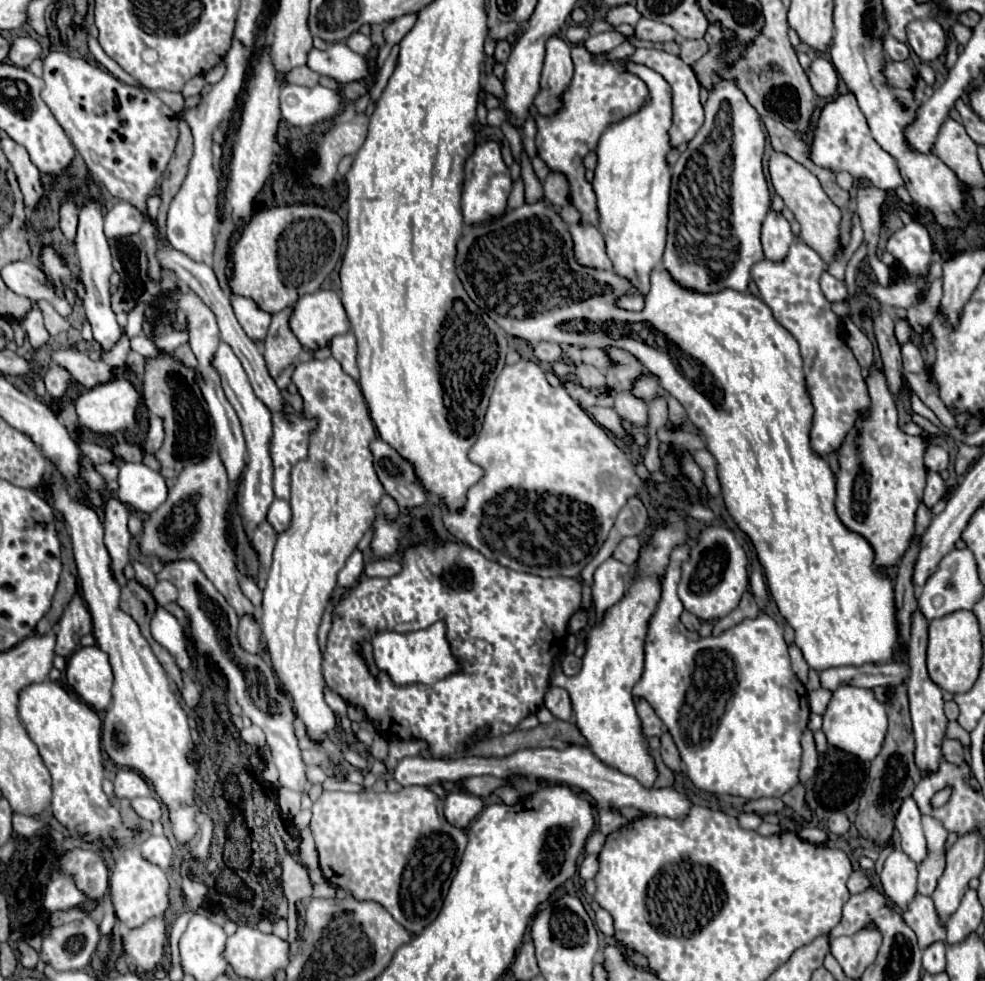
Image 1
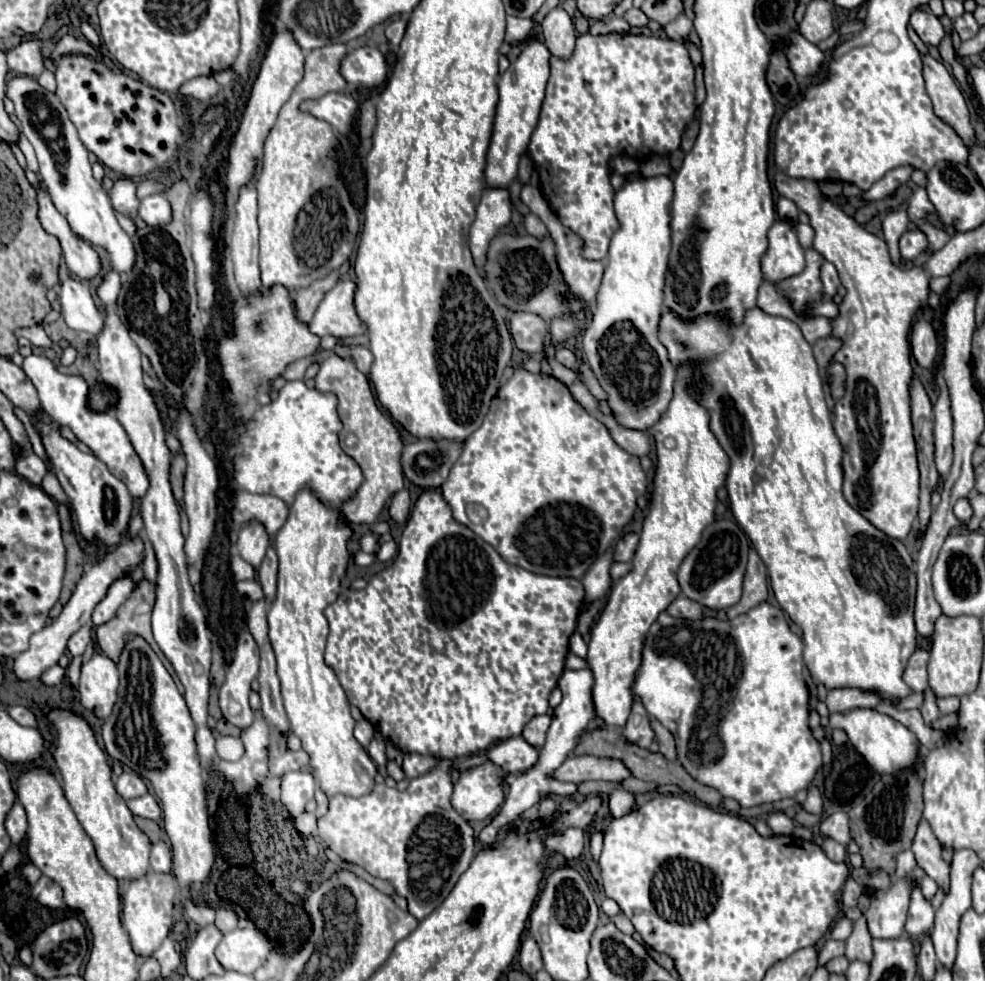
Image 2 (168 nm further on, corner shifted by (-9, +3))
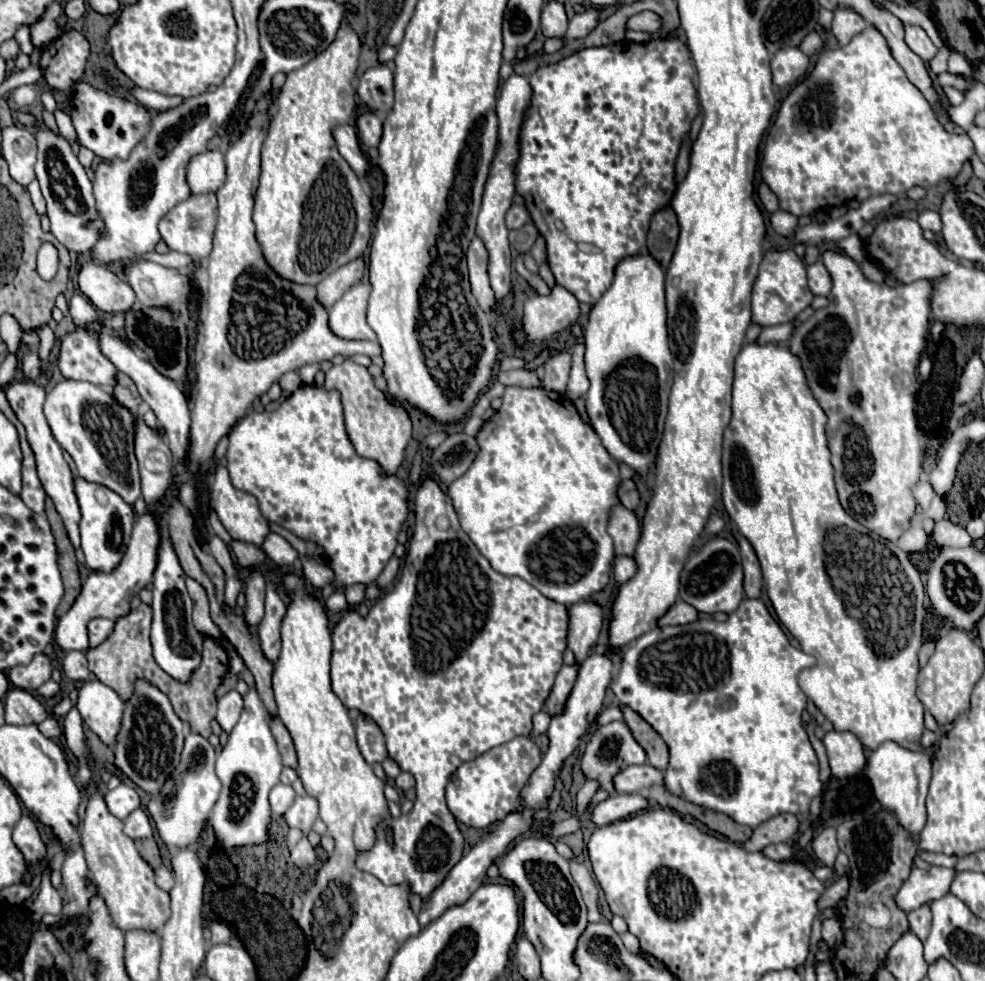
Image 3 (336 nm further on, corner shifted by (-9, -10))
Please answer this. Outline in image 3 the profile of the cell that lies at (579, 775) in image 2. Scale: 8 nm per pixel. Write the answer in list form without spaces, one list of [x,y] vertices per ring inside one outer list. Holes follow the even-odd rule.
[[[650,764],[628,766],[624,772],[614,776],[614,786],[618,792],[646,792],[650,786],[664,780],[662,772]]]

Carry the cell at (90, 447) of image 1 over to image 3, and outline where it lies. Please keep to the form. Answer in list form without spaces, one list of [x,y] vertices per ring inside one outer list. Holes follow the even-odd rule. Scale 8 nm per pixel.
[[[22,380],[22,382],[12,382],[8,388],[6,388],[6,396],[8,396],[8,402],[12,404],[18,420],[24,424],[26,428],[26,434],[28,434],[28,442],[36,454],[36,464],[38,464],[38,478],[46,490],[46,494],[52,498],[60,518],[64,520],[64,526],[66,526],[66,532],[68,532],[68,538],[72,542],[74,548],[80,548],[80,532],[78,532],[78,520],[80,520],[80,508],[78,508],[78,498],[76,498],[76,492],[74,492],[74,474],[70,470],[70,466],[66,464],[66,460],[63,458],[63,450],[58,446],[58,442],[54,440],[52,432],[50,432],[50,426],[44,418],[44,412],[42,412],[42,406],[44,406],[44,388],[36,382],[30,382],[30,380]]]

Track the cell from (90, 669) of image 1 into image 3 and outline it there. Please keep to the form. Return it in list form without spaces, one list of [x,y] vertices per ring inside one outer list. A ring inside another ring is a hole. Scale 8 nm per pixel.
[[[98,678],[80,686],[78,710],[82,720],[110,748],[114,748],[114,740],[122,724],[122,708],[122,698]]]

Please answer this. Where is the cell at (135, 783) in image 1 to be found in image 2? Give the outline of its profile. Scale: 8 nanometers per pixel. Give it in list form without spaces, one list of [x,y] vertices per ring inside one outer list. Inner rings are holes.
[[[124,769],[124,773],[116,781],[116,789],[124,799],[134,799],[134,797],[148,793],[144,779],[138,773],[134,773],[132,769]]]

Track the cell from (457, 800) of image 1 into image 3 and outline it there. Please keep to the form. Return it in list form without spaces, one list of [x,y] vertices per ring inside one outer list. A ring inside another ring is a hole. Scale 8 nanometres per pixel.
[[[516,736],[514,740],[494,746],[478,758],[460,764],[446,786],[446,804],[450,812],[458,822],[474,828],[490,828],[510,812],[520,812],[520,792],[528,784],[530,774],[538,768],[540,760],[542,754],[538,744],[530,736]]]

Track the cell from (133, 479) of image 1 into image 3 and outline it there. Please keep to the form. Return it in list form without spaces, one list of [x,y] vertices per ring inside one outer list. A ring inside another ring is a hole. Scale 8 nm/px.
[[[64,380],[62,384],[56,384],[52,392],[48,392],[44,416],[50,424],[56,442],[62,446],[62,450],[66,450],[72,456],[76,464],[76,474],[80,478],[114,490],[128,504],[136,502],[136,498],[140,496],[140,474],[134,456],[134,416],[130,416],[130,412],[126,412],[126,408],[122,408],[122,404],[114,400],[112,390],[104,390],[90,382]],[[106,430],[114,430],[114,448],[112,436],[110,440],[104,436]],[[94,432],[100,432],[100,436],[94,436]]]

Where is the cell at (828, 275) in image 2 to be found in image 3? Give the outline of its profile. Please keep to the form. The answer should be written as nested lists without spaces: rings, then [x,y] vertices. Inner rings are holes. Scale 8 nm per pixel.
[[[816,260],[814,264],[806,266],[808,270],[808,288],[814,296],[828,296],[830,288],[832,288],[832,280],[830,274],[826,270],[826,266],[822,264],[822,260]]]

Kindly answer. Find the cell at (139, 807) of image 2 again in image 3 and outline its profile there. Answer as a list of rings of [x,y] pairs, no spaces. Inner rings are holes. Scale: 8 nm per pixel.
[[[134,810],[126,820],[124,820],[124,834],[132,840],[140,840],[140,838],[152,838],[154,830],[150,824],[150,818],[144,810]]]

